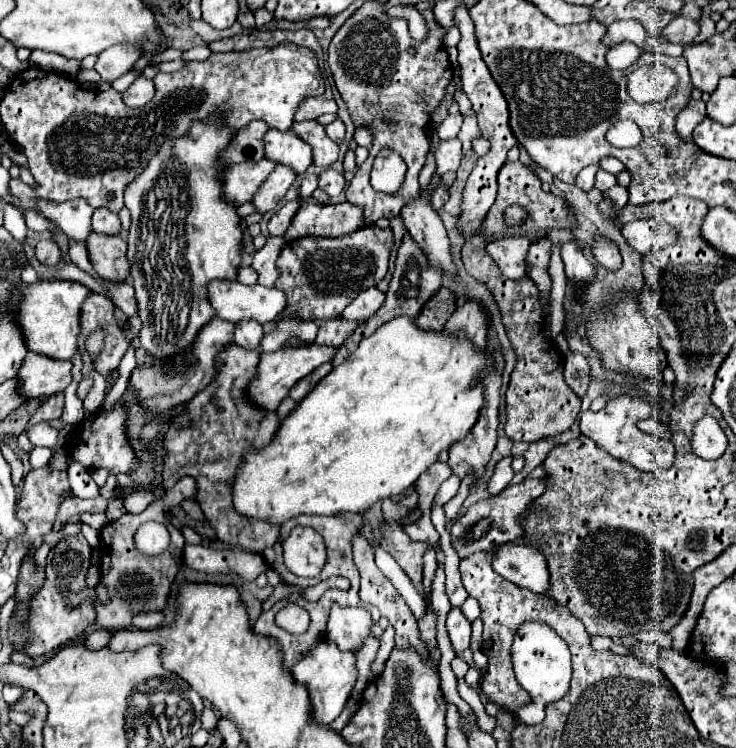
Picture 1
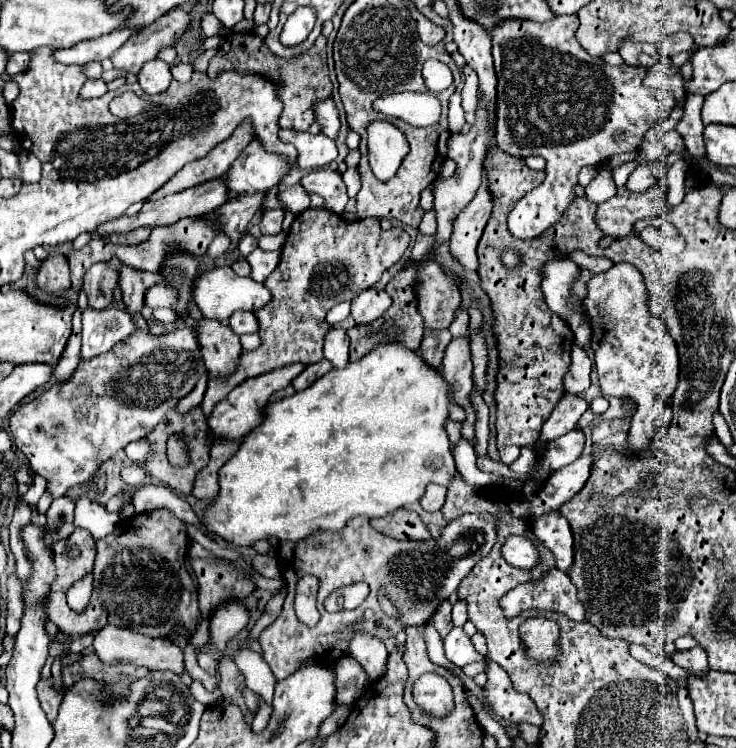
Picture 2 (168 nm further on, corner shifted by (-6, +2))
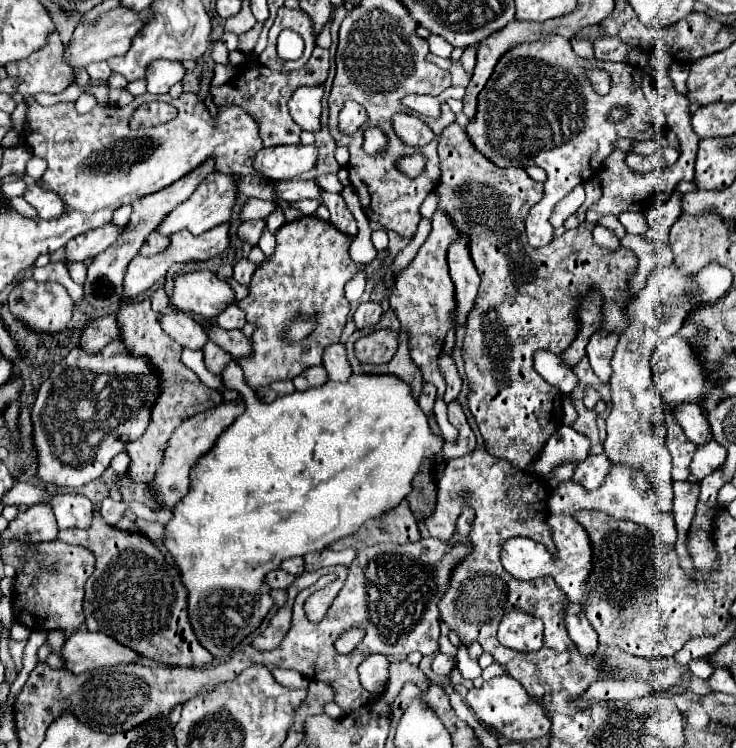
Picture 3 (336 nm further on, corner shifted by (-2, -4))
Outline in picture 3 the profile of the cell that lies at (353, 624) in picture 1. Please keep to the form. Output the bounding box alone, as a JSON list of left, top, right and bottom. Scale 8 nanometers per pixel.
[358,654,388,694]

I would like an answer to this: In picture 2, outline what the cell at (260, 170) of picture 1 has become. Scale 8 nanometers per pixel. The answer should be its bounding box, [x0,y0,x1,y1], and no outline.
[92,178,224,236]

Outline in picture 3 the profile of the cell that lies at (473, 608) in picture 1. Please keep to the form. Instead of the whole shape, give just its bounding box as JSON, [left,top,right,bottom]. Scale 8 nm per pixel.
[456,644,480,680]

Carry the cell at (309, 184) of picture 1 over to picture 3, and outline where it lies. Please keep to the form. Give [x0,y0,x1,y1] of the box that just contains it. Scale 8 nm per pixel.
[242,198,278,220]

